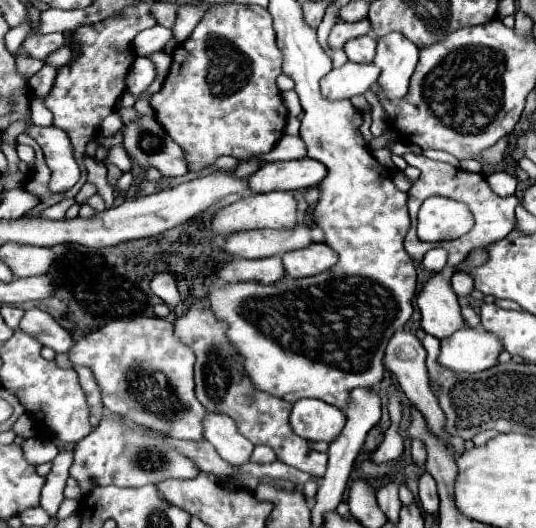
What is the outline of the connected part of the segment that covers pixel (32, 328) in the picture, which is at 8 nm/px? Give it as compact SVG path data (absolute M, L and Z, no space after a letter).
M28 309L20 321L20 329L34 339L38 339L44 347L54 349L56 353L66 353L70 345L74 345L74 339L66 329L62 329L50 313L42 309Z

